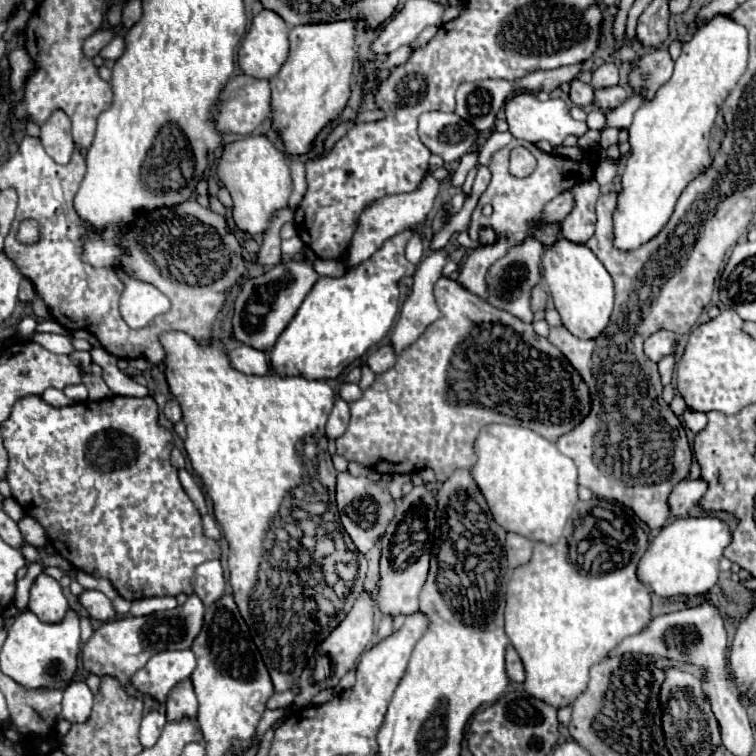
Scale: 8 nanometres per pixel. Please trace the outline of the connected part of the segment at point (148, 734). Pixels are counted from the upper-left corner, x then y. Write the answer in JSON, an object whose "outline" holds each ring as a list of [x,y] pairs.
{"outline":[[[153,710],[149,714],[143,716],[143,722],[141,722],[141,730],[139,730],[139,740],[143,744],[143,748],[151,748],[159,736],[161,736],[161,728],[165,726],[165,714],[159,712],[159,710]]]}

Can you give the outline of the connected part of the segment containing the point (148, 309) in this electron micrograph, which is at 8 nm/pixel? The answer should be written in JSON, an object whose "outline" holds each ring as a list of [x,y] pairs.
{"outline":[[[121,274],[125,290],[121,294],[121,316],[131,328],[145,328],[149,320],[169,310],[169,300],[155,286],[133,280],[129,274]]]}

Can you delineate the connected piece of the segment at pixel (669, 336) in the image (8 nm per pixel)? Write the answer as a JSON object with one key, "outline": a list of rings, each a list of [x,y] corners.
{"outline":[[[659,330],[645,340],[645,356],[653,362],[659,362],[663,356],[673,352],[675,334],[669,330]]]}

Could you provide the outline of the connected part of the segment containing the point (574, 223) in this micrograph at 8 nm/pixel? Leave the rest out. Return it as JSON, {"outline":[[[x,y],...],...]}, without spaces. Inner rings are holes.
{"outline":[[[591,178],[575,184],[573,188],[569,188],[569,192],[573,194],[575,206],[561,222],[561,232],[563,238],[577,244],[585,244],[589,236],[593,236],[595,228],[595,202],[599,198],[599,184]]]}

